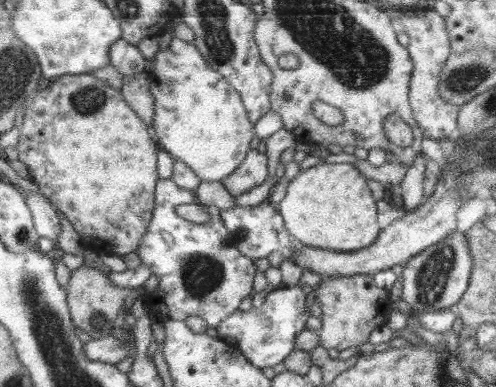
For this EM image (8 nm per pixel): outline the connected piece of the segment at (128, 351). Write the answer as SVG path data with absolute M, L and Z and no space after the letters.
M112 334L92 339L83 345L84 355L89 360L116 366L119 361L133 354L133 343L127 342L125 338L122 340L123 343L120 343Z

